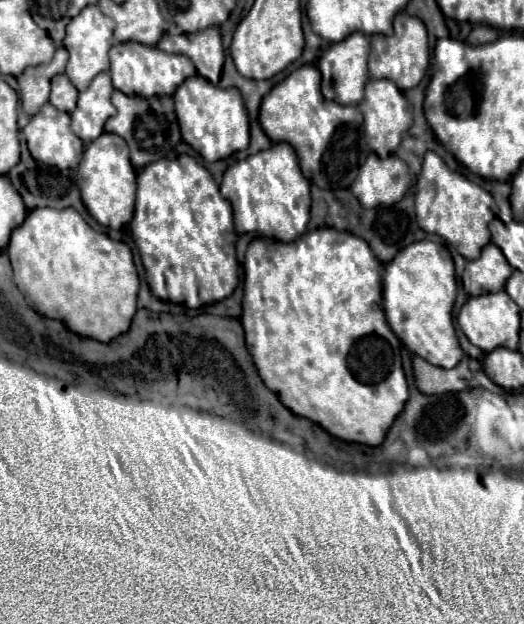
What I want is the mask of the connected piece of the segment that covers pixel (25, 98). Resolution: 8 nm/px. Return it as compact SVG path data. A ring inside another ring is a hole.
M57 48L53 60L49 64L39 64L27 68L19 78L19 90L21 90L21 104L25 114L33 116L37 110L49 100L49 82L53 74L61 74L67 64L67 50Z

